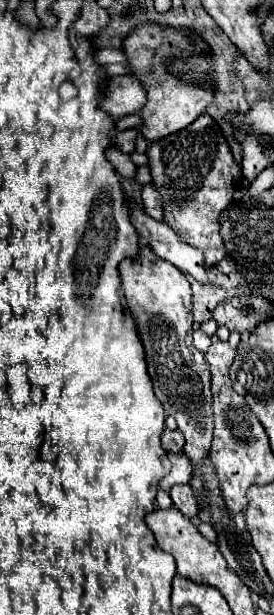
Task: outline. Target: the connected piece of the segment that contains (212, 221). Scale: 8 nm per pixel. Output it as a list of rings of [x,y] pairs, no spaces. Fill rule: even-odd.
[[[203,114],[187,128],[169,134],[147,146],[147,158],[155,190],[163,200],[163,222],[169,224],[185,244],[199,248],[211,268],[225,256],[219,234],[219,214],[231,204],[233,192],[241,182],[241,168],[235,164],[229,146],[211,120]]]

